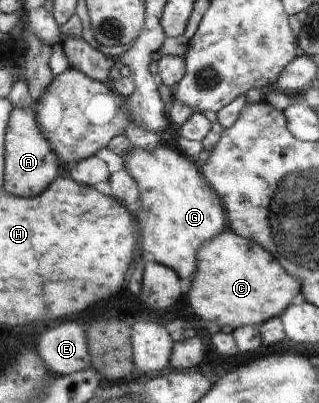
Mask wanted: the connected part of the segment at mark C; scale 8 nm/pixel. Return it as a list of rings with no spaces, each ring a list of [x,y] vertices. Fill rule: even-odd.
[[[231,229],[207,241],[196,253],[196,262],[198,266],[195,276],[191,279],[192,286],[188,292],[189,303],[198,317],[207,319],[207,321],[215,321],[221,328],[225,325],[233,329],[244,325],[259,326],[264,321],[277,316],[281,317],[300,293],[300,282],[264,246],[249,238],[241,237]]]

